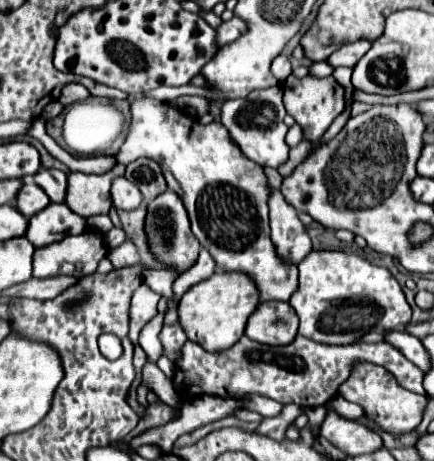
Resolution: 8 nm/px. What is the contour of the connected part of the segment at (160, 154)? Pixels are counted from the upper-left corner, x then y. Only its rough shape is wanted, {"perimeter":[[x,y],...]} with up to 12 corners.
{"perimeter":[[132,102],[116,156],[158,160],[218,268],[262,302],[298,268],[270,240],[266,176],[222,124]]}

